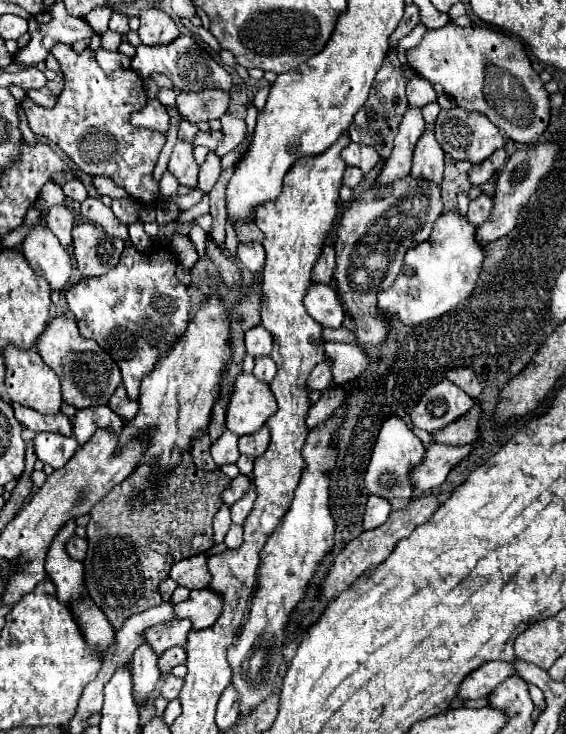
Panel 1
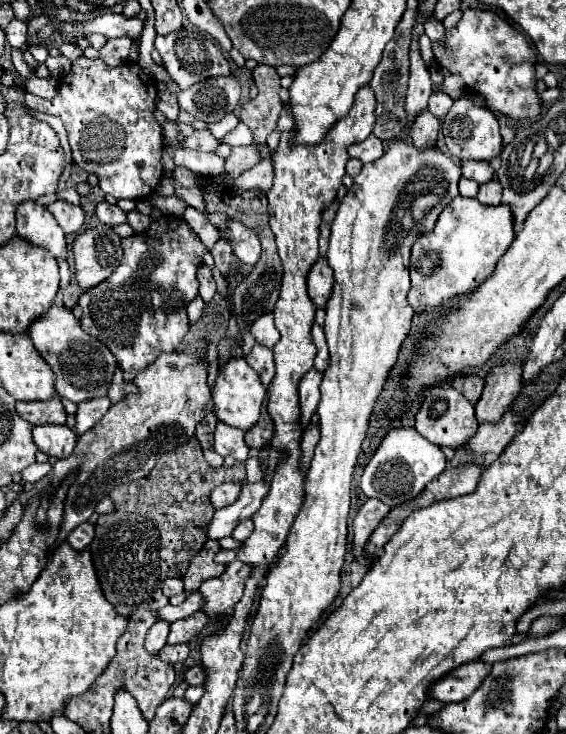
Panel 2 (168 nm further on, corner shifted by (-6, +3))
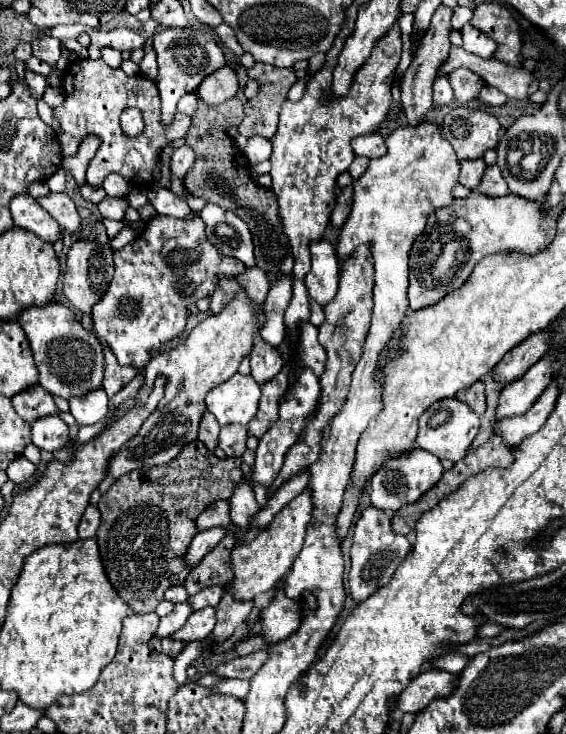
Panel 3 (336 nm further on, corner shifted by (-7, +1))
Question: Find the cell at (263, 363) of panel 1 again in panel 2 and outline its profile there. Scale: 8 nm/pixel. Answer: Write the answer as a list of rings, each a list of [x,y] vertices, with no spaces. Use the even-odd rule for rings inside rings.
[[[254,344],[254,348],[246,356],[246,362],[258,372],[258,376],[260,376],[260,380],[262,380],[264,386],[268,386],[272,382],[272,378],[274,378],[272,348],[266,348],[262,344]]]

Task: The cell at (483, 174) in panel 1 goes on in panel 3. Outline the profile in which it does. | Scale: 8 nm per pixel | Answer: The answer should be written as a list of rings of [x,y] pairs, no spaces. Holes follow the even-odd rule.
[[[477,158],[477,160],[461,160],[461,174],[459,174],[459,182],[471,190],[475,190],[483,178],[487,170],[487,164]]]

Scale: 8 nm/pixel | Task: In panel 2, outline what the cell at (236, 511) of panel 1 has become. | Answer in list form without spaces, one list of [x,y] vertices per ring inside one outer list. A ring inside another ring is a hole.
[[[248,458],[246,460],[246,470],[248,470],[248,482],[258,482],[262,478],[262,468],[258,458]]]

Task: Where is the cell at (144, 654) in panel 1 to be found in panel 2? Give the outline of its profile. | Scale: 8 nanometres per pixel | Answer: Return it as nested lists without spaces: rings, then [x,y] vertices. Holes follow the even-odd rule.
[[[158,620],[158,622],[148,630],[144,648],[146,648],[150,654],[158,654],[158,650],[164,648],[166,638],[168,638],[168,628],[170,628],[170,624],[166,624],[166,620]]]

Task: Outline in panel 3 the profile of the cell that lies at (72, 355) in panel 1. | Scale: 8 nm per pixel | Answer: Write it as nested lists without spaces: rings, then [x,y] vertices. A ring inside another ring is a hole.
[[[49,304],[43,308],[33,306],[27,308],[17,322],[27,334],[35,364],[39,368],[39,384],[53,396],[61,396],[65,400],[81,398],[103,386],[103,344],[93,332],[79,324],[71,308],[63,304]]]

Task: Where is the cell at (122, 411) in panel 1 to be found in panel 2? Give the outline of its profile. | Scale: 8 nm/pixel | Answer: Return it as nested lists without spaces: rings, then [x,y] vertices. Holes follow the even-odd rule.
[[[116,370],[116,372],[114,372],[114,380],[112,380],[112,384],[110,384],[110,390],[108,390],[110,402],[116,404],[116,402],[120,402],[124,396],[136,394],[136,392],[138,392],[138,388],[136,388],[132,382],[124,382],[122,372]]]

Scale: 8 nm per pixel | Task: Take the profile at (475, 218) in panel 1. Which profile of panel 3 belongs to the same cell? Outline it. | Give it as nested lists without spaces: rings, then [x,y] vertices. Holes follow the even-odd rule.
[[[487,166],[489,170],[483,174],[481,178],[481,184],[477,186],[477,190],[485,196],[491,196],[491,198],[499,198],[499,196],[505,196],[509,190],[507,190],[507,184],[501,176],[501,170],[499,166]]]

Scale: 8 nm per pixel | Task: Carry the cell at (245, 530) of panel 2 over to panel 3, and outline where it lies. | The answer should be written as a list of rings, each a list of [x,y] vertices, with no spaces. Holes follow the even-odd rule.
[[[249,482],[239,484],[229,502],[231,502],[231,522],[233,522],[241,532],[245,532],[245,530],[251,526],[253,516],[261,510],[259,504],[255,502],[255,494],[253,494]]]

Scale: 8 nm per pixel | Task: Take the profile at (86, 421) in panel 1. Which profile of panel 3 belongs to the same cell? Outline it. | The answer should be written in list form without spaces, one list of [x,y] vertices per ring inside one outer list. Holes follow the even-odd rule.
[[[95,390],[95,394],[87,394],[87,398],[71,398],[69,408],[77,426],[97,424],[109,412],[109,398],[103,390]]]

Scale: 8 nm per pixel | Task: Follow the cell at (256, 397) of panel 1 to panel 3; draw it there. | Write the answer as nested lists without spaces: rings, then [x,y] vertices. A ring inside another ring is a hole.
[[[237,372],[227,382],[211,390],[211,394],[205,398],[205,404],[221,426],[247,426],[257,414],[259,398],[261,386],[255,382],[255,378]]]

